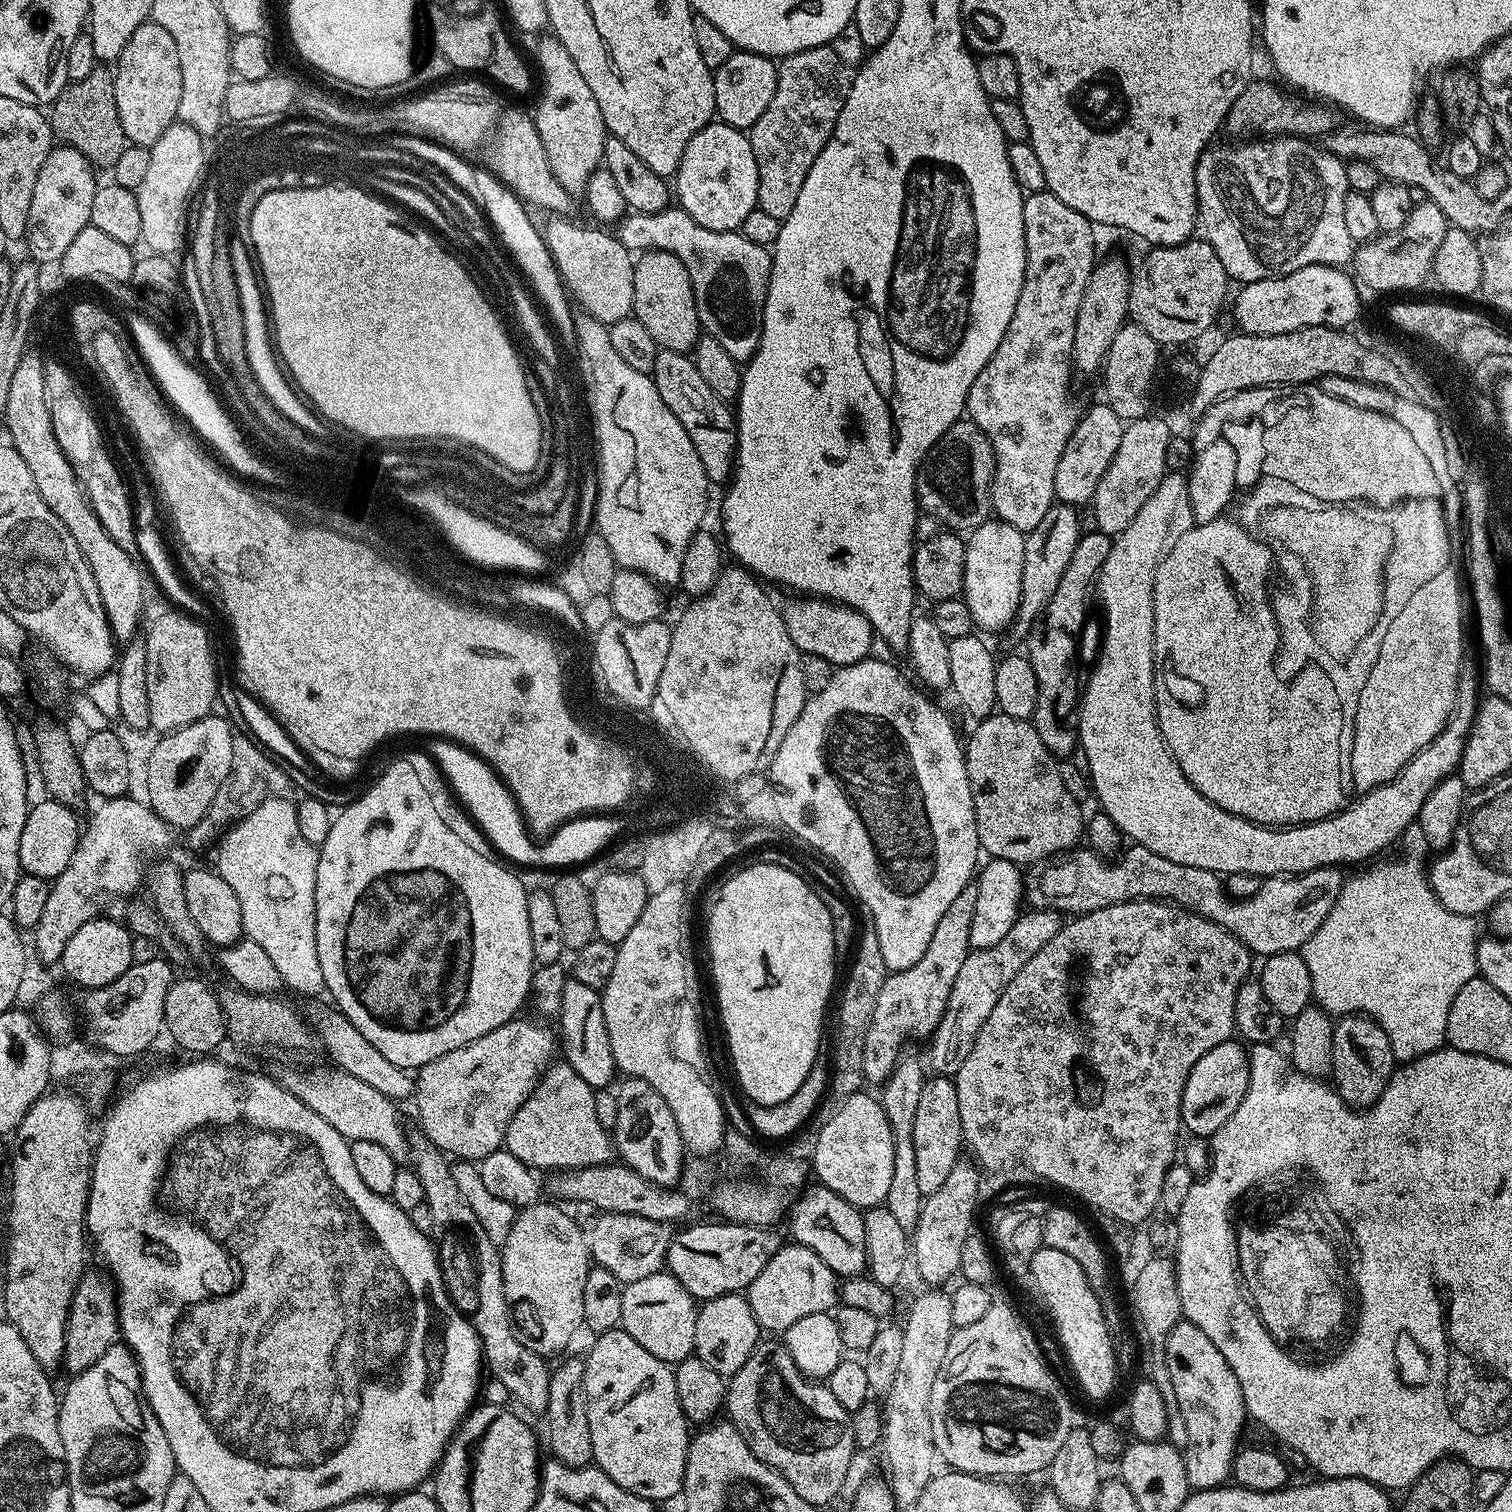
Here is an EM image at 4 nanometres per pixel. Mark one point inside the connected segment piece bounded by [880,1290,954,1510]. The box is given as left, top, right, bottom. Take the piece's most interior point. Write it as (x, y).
(908, 1453)

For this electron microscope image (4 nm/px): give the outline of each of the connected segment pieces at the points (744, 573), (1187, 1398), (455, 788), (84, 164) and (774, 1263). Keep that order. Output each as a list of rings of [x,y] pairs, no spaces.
[[[731,567],[721,571],[714,590],[695,597],[680,621],[671,625],[670,650],[666,666],[662,666],[662,678],[658,678],[656,702],[672,719],[674,731],[686,738],[711,768],[738,781],[747,775],[767,773],[782,738],[802,714],[806,693],[802,686],[802,653],[790,642],[783,615],[772,605],[764,593],[765,585],[757,577],[747,568]]]
[[[1187,1322],[1176,1324],[1168,1331],[1163,1350],[1172,1383],[1170,1396],[1176,1399],[1179,1423],[1186,1426],[1187,1441],[1182,1451],[1188,1466],[1188,1479],[1199,1480],[1199,1490],[1227,1485],[1232,1463],[1242,1444],[1240,1435],[1246,1421],[1242,1386],[1238,1386],[1238,1378],[1234,1378],[1230,1362],[1222,1358],[1218,1346],[1214,1346],[1198,1326]]]
[[[434,738],[428,743],[430,744],[428,748],[426,747],[427,755],[435,762],[461,807],[479,826],[489,845],[501,857],[506,856],[504,858],[507,861],[568,868],[571,867],[568,866],[570,864],[580,864],[592,859],[602,848],[607,849],[614,843],[617,829],[620,828],[620,816],[589,814],[561,825],[549,835],[548,843],[541,848],[536,846],[530,840],[531,835],[527,831],[527,825],[524,823],[516,800],[483,759],[475,752],[457,744],[456,741]]]
[[[53,147],[46,162],[42,162],[42,170],[38,170],[38,182],[34,182],[34,198],[30,202],[26,237],[28,252],[33,256],[29,257],[33,261],[41,265],[55,265],[62,254],[66,254],[74,237],[92,222],[90,206],[94,206],[94,194],[98,187],[95,174],[92,163],[73,148]]]
[[[795,1242],[785,1243],[766,1262],[762,1274],[754,1278],[754,1282],[746,1289],[748,1305],[761,1329],[768,1334],[783,1334],[798,1318],[806,1318],[819,1312],[831,1313],[838,1304],[838,1278],[806,1246]]]

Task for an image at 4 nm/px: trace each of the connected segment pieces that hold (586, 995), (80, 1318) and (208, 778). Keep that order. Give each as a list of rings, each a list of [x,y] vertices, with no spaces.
[[[568,979],[562,986],[561,1006],[558,1013],[558,1048],[564,1056],[563,1063],[574,1070],[574,1074],[582,1077],[593,1090],[604,1090],[611,1080],[618,1076],[614,1050],[610,1050],[610,1038],[606,1034],[606,1020],[602,1014],[600,992],[585,986],[584,983]]]
[[[86,1274],[74,1290],[66,1322],[66,1342],[62,1361],[63,1367],[69,1368],[69,1373],[75,1374],[86,1370],[86,1366],[94,1366],[94,1362],[98,1362],[98,1358],[102,1358],[106,1350],[110,1350],[118,1343],[120,1336],[118,1296],[109,1285],[108,1288],[98,1277]]]
[[[209,714],[190,726],[161,735],[148,756],[147,803],[173,830],[190,829],[206,814],[230,770],[234,728],[216,715]]]

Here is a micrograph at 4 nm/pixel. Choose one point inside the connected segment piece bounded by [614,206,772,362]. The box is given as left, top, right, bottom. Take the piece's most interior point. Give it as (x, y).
(730, 274)

